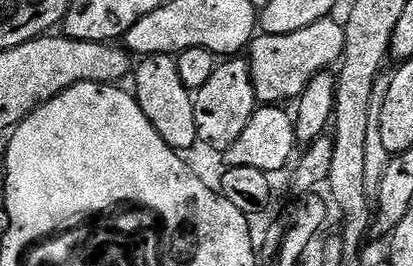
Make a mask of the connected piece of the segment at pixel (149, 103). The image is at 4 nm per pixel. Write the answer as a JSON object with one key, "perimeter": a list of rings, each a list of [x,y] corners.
{"perimeter":[[[146,55],[135,64],[134,94],[142,113],[154,125],[158,137],[177,153],[185,153],[198,143],[198,125],[194,121],[194,95],[182,83],[178,65],[171,55]]]}

